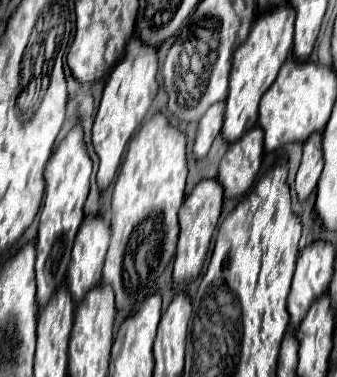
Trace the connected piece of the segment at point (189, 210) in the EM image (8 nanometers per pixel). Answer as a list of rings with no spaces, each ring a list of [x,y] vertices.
[[[201,180],[195,190],[185,198],[181,210],[179,210],[179,224],[181,224],[181,234],[179,234],[179,244],[177,244],[177,256],[175,256],[175,266],[173,266],[173,284],[181,282],[191,282],[201,274],[201,268],[205,264],[209,246],[211,246],[211,236],[217,226],[219,214],[223,208],[223,188],[217,180]]]

